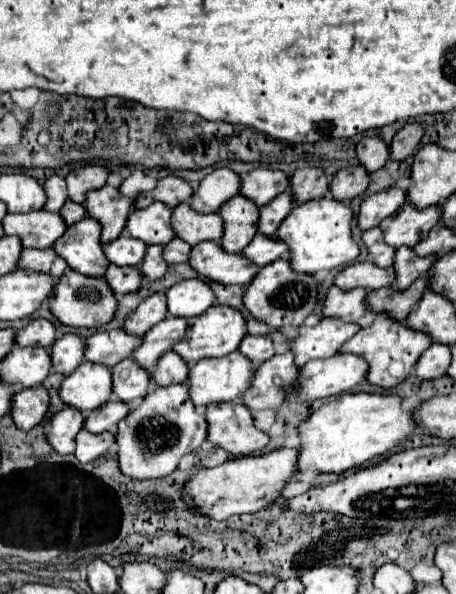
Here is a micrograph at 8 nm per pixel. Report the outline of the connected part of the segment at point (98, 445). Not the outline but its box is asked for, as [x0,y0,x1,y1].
[75,430,115,462]

